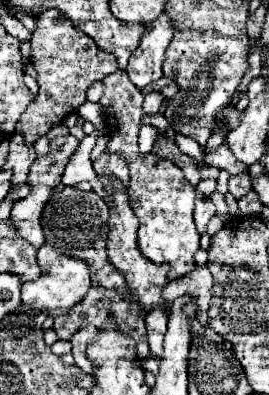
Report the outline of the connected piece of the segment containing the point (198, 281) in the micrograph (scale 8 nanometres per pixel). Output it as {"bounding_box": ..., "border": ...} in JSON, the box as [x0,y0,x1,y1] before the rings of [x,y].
{"bounding_box":[164,268,212,327],"border":[[[196,268],[194,272],[171,281],[166,288],[164,288],[164,296],[168,302],[174,302],[176,298],[182,294],[198,294],[198,320],[203,327],[208,326],[208,309],[211,300],[212,289],[212,274],[208,272],[208,268]]]}

